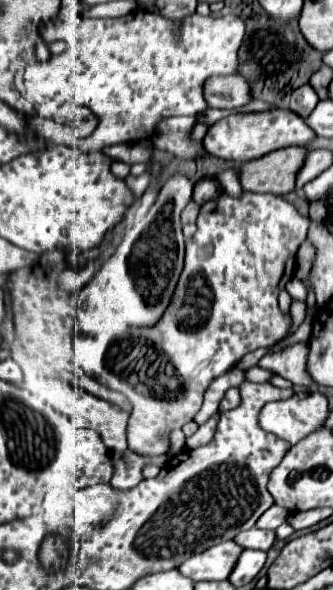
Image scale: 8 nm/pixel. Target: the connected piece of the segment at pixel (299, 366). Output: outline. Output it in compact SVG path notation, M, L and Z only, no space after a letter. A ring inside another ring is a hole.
M297 343L293 347L287 347L281 353L265 355L257 363L261 369L267 369L275 375L281 375L283 379L291 381L293 385L313 385L305 365L307 365L307 343Z

